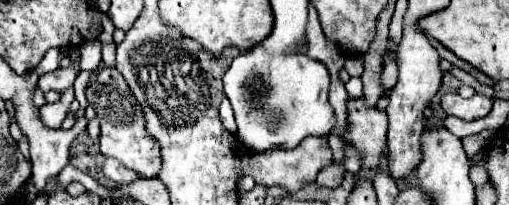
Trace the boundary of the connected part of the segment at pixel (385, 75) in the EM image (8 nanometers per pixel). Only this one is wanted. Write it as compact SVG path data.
M387 51L385 57L383 57L383 67L381 67L379 79L381 79L381 87L383 87L381 95L387 95L391 91L391 87L395 85L395 81L397 81L397 63L391 57L391 51Z

